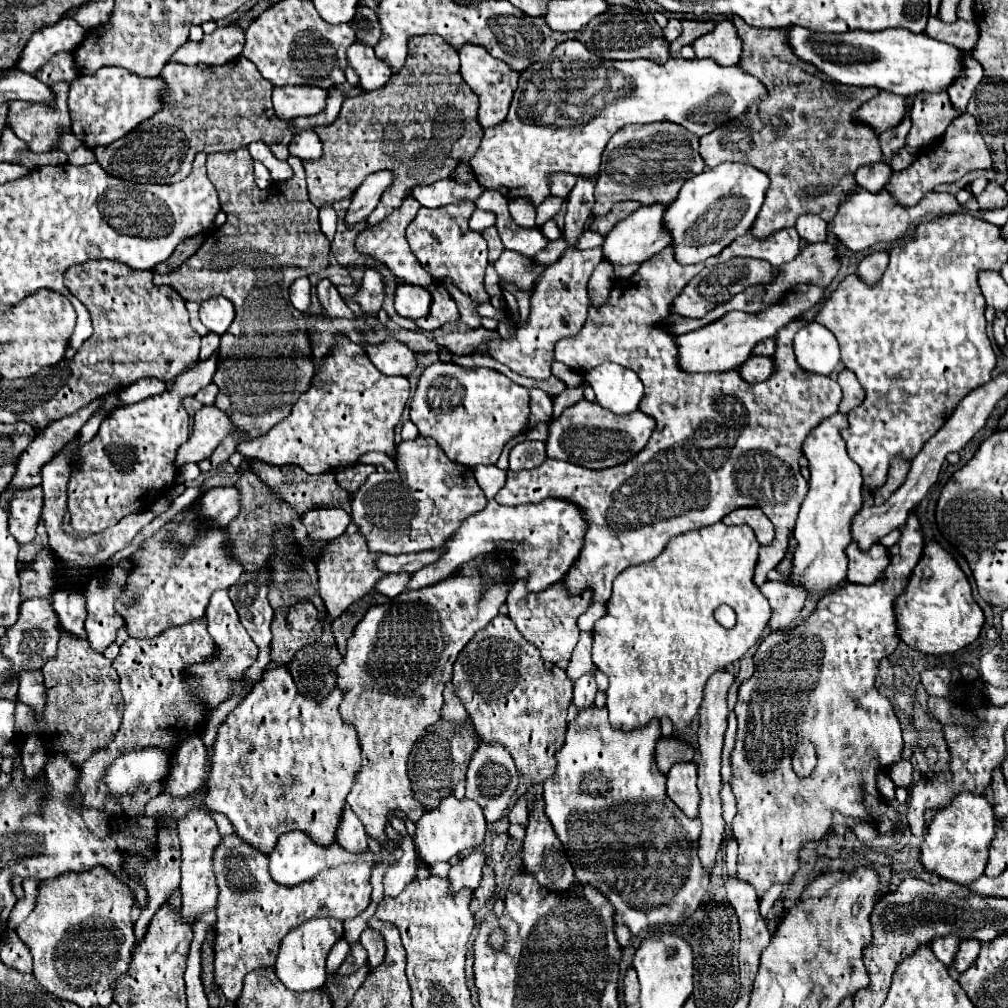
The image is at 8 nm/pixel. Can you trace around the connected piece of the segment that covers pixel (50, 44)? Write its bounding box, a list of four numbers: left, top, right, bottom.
[17,17,84,74]

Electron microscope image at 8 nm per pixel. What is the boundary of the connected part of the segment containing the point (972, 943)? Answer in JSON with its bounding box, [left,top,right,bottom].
[954,939,982,973]

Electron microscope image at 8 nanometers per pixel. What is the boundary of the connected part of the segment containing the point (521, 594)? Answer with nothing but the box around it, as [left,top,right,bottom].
[506,579,592,663]

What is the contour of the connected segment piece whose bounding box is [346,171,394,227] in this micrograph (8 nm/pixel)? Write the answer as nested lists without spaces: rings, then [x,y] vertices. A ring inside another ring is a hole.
[[[376,171],[364,179],[364,183],[356,189],[352,197],[350,209],[346,211],[348,227],[354,227],[372,213],[372,209],[378,205],[382,193],[392,185],[392,181],[394,181],[392,171]]]

